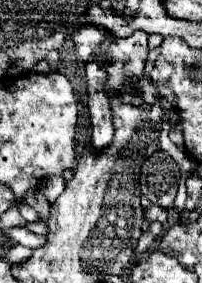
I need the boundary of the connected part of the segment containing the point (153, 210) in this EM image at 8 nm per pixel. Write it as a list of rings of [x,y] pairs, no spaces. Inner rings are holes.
[[[150,204],[148,208],[146,208],[146,218],[150,220],[150,222],[166,222],[166,210],[162,208],[162,206],[156,206],[156,204]]]

